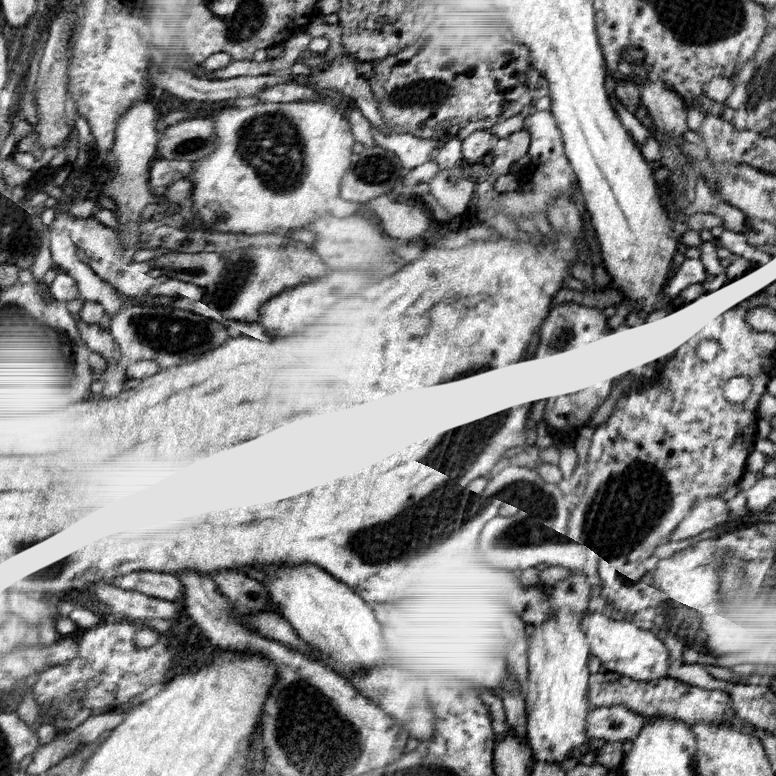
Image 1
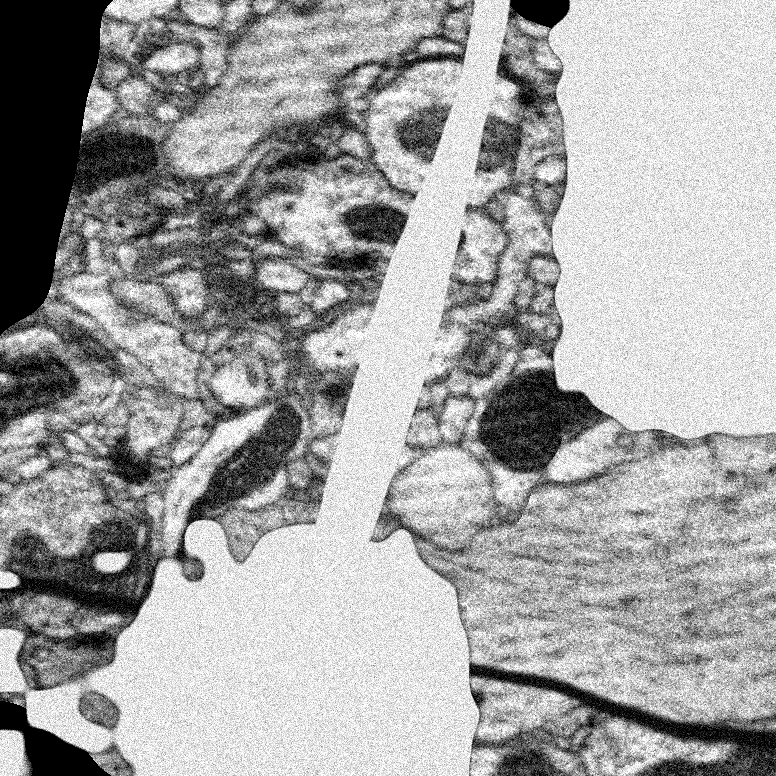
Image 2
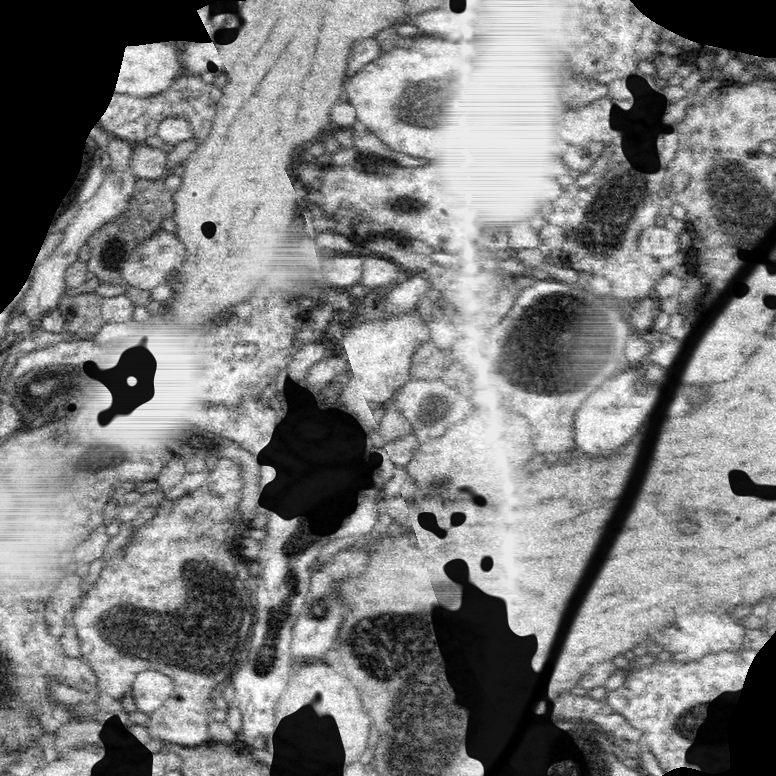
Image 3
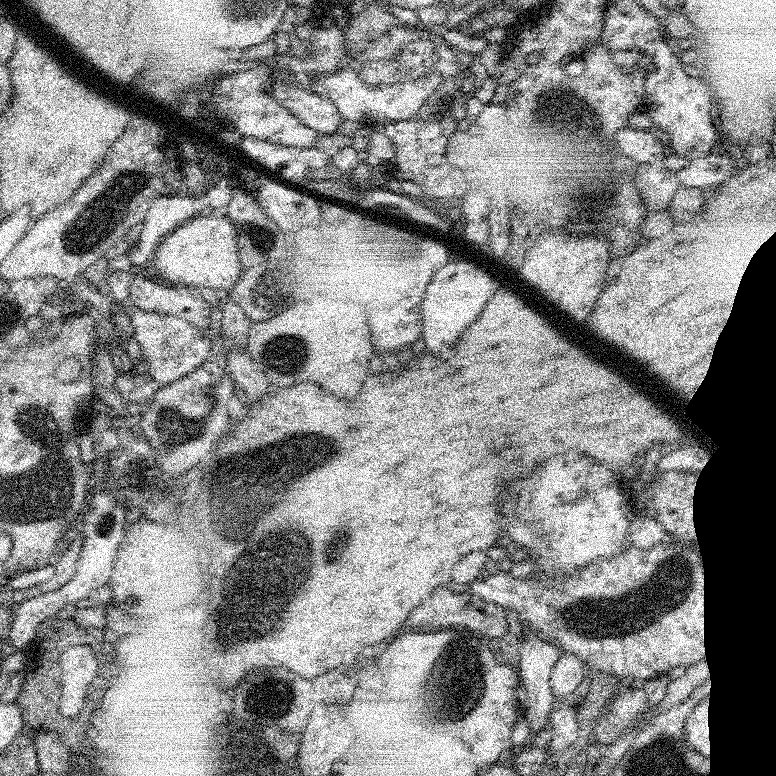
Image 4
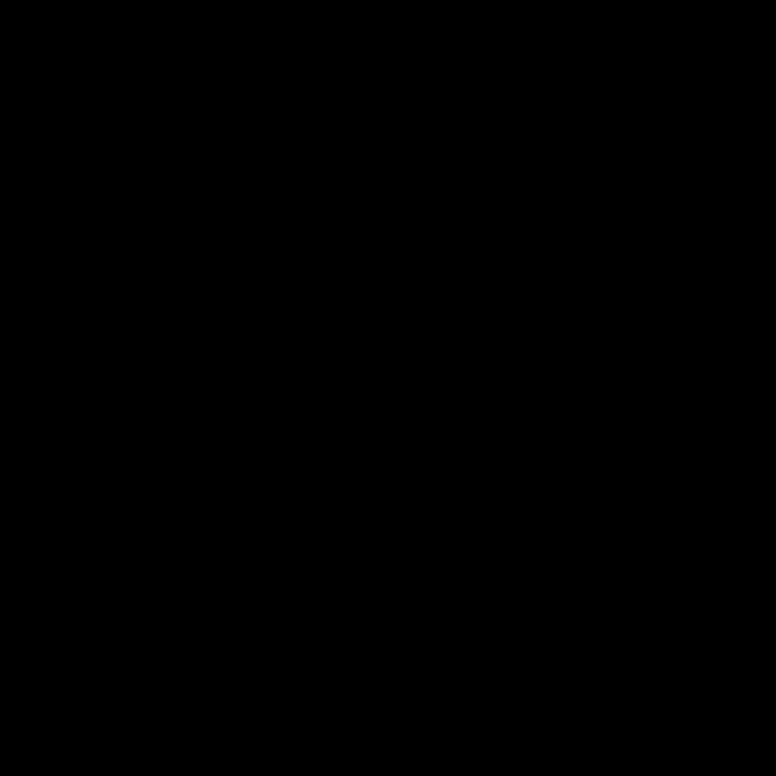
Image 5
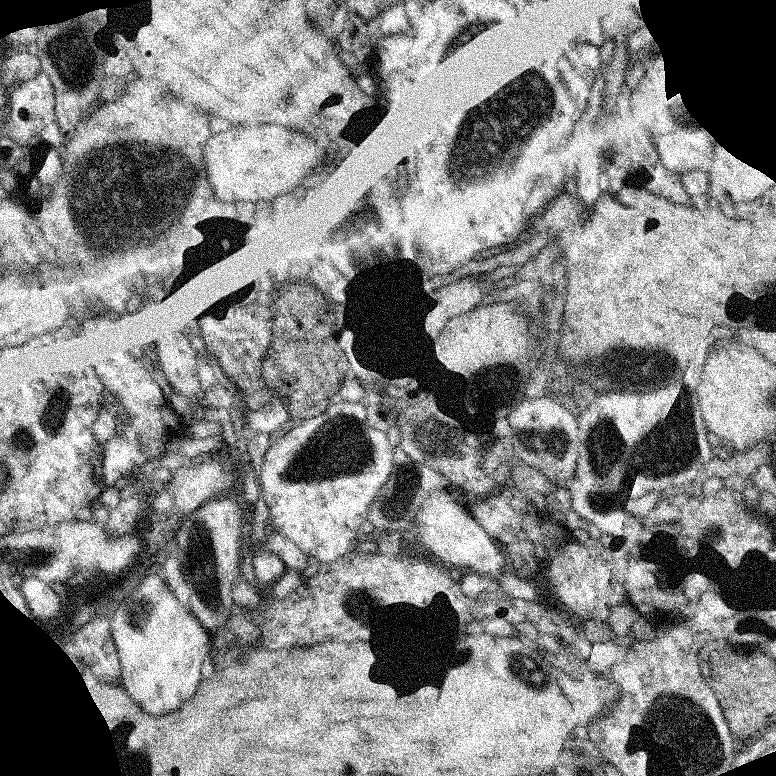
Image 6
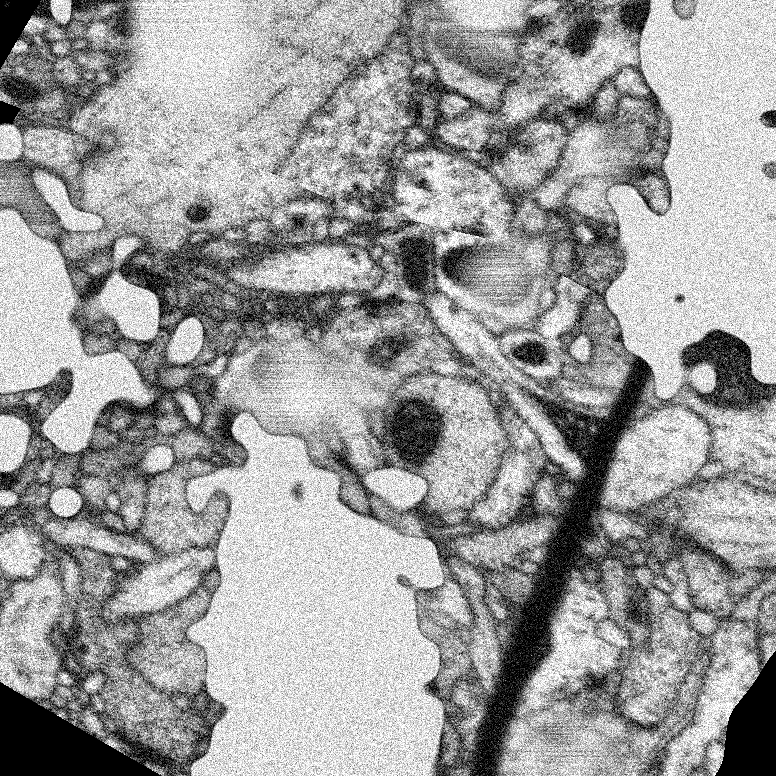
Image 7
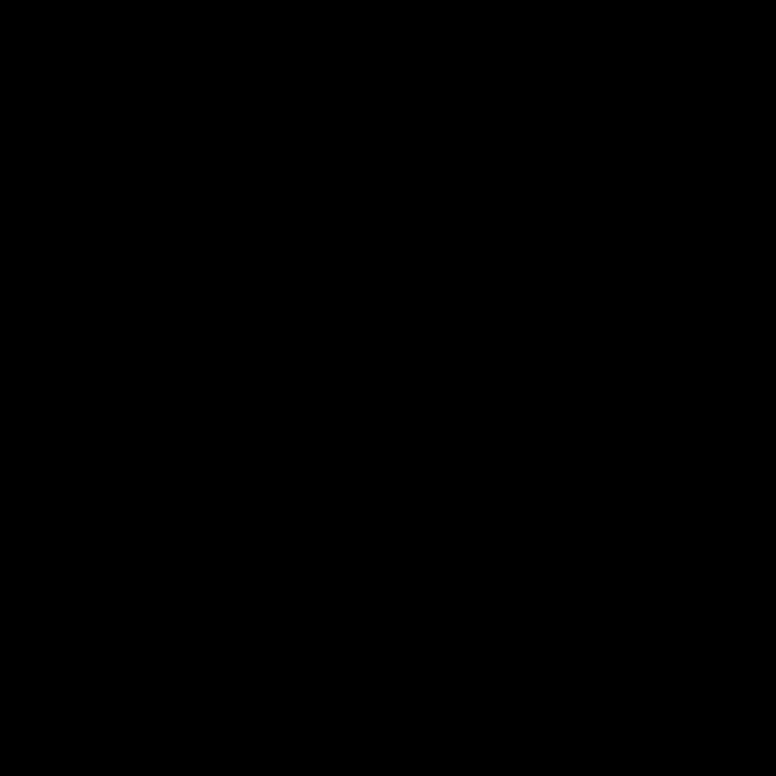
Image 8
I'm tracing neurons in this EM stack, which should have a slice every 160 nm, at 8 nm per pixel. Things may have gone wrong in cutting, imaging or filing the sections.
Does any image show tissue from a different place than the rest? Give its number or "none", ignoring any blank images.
1

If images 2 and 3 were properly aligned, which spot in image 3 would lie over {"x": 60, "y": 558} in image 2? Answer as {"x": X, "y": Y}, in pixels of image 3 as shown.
{"x": 162, "y": 617}

